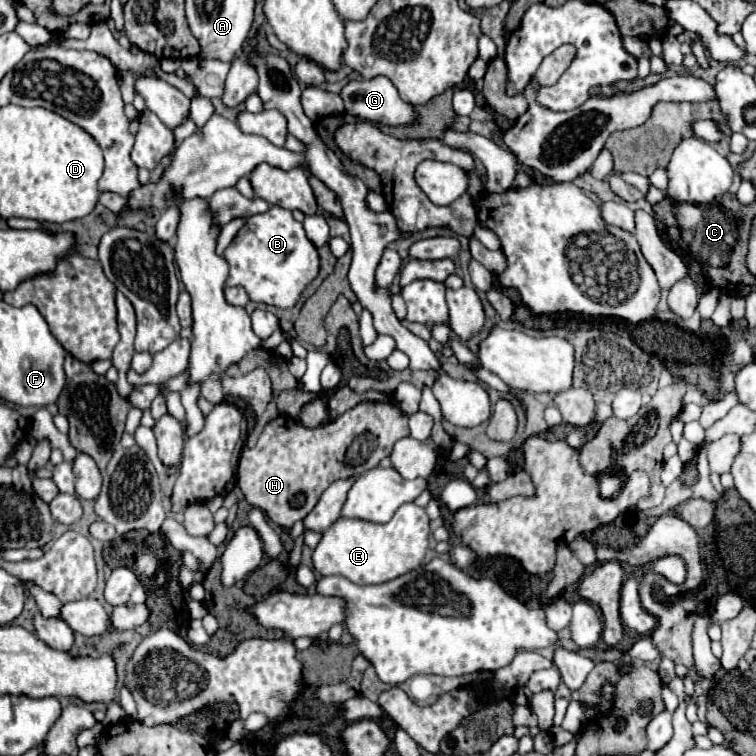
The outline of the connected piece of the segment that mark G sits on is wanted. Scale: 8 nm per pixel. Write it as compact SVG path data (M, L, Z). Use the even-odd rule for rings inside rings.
M379 75L373 79L349 81L339 91L345 111L357 119L383 123L383 125L405 125L417 119L411 103L405 103L393 83Z

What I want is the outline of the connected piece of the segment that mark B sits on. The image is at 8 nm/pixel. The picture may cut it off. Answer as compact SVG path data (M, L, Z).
M277 205L263 215L253 215L243 225L227 247L225 259L229 261L229 287L241 285L253 301L279 309L293 309L301 293L319 273L319 255L307 239L303 225L293 219L291 211Z

